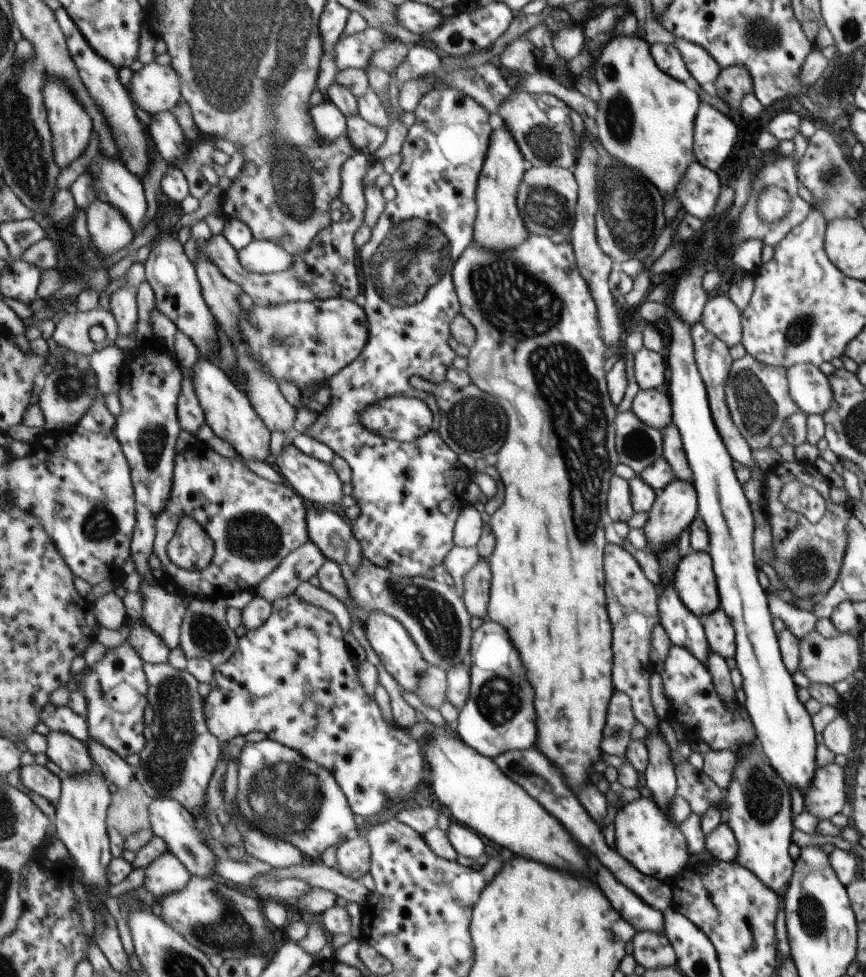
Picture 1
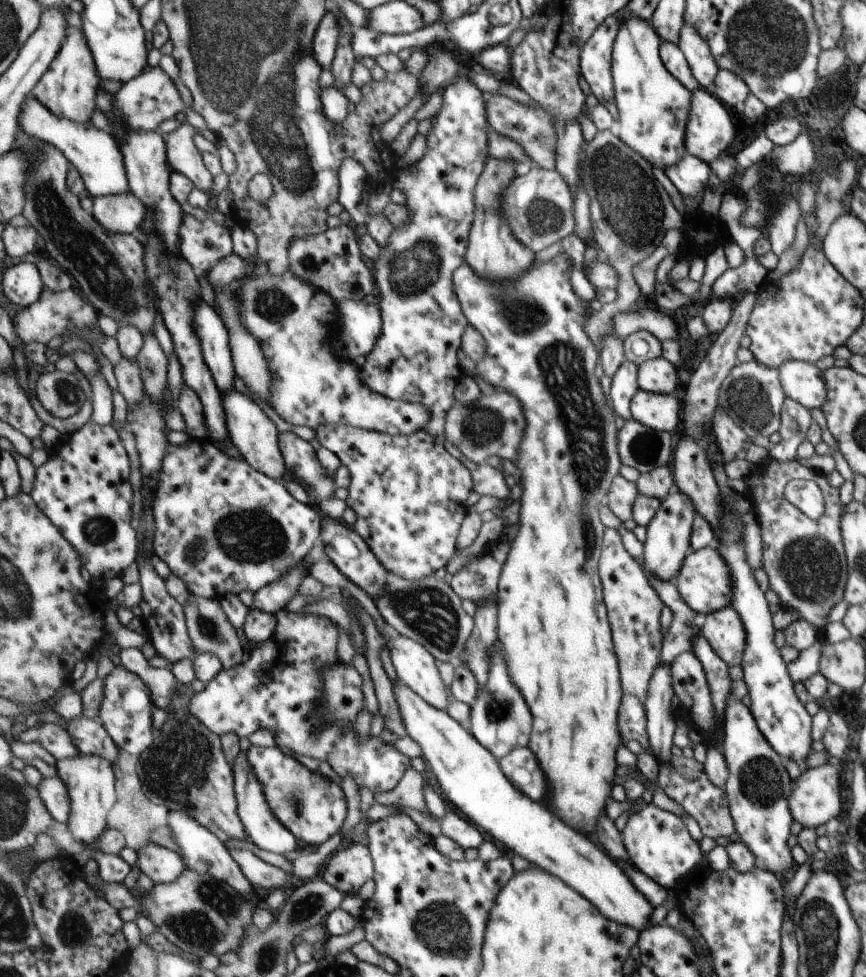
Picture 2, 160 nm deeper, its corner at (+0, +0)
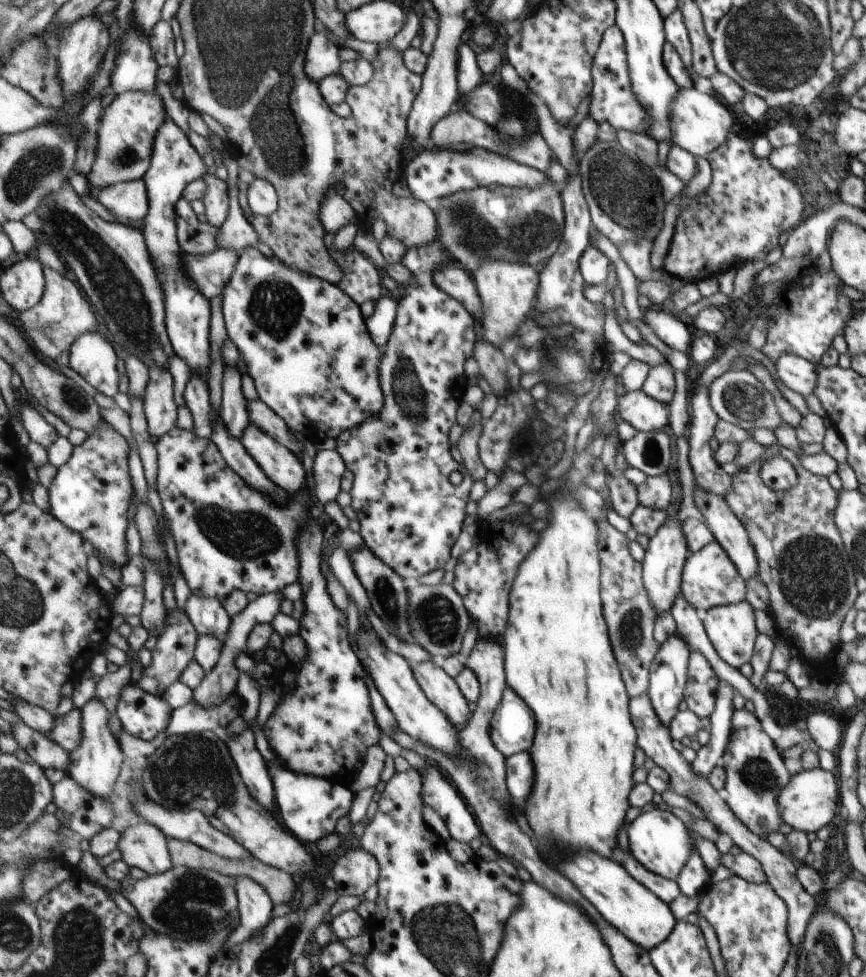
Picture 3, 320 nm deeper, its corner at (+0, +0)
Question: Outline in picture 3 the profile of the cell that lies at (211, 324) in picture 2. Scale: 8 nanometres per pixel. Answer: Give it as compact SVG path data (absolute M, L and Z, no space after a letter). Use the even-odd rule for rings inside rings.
M224 362L220 418L230 433L242 442L243 435L250 425L250 416L241 386L241 375L237 367Z

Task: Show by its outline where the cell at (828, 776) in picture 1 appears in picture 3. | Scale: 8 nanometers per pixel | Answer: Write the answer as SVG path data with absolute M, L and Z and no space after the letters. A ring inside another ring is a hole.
M817 766L799 771L783 785L777 796L778 813L783 822L787 826L791 826L792 830L809 834L809 832L816 832L821 826L825 826L835 816L837 800L840 800L840 796L837 796L837 782L835 782L833 772L823 772Z

